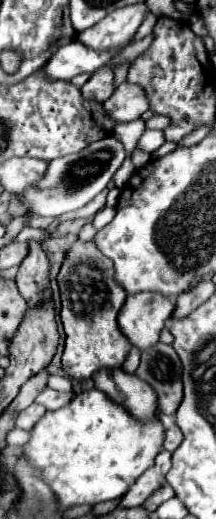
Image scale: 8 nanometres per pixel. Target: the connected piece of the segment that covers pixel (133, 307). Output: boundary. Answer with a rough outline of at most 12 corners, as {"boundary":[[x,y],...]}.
{"boundary":[[160,294],[126,298],[118,324],[132,346],[160,342],[174,304]]}

